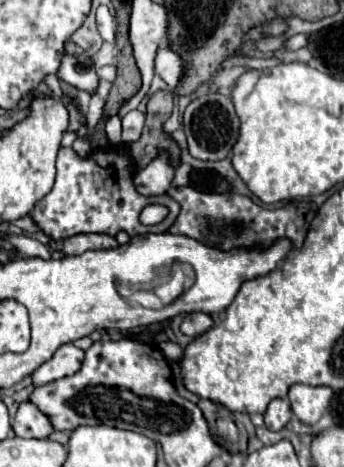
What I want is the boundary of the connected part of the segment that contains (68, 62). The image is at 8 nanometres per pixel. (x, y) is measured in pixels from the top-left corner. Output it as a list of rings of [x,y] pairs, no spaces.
[[[62,52],[62,60],[56,76],[68,82],[70,86],[74,86],[76,90],[84,90],[88,94],[96,94],[98,82],[100,82],[98,72],[86,52],[84,54]]]

